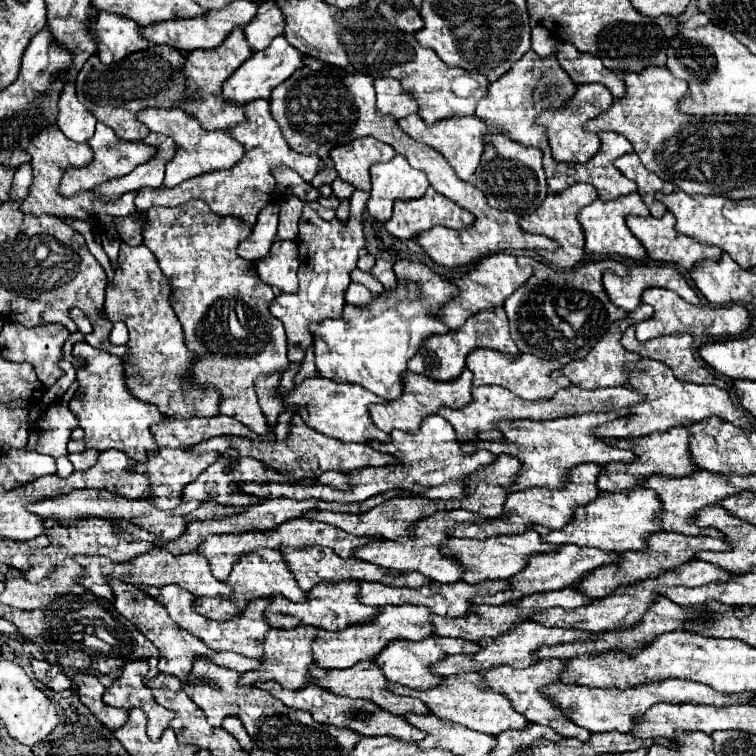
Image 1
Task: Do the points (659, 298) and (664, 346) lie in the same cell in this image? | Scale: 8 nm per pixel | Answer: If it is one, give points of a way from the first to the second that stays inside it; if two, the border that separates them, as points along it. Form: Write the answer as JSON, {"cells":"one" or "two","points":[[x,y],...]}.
{"cells":"two","points":[[635,326],[637,339],[642,342],[647,342],[651,339],[656,339],[659,337],[676,335],[677,333],[690,333],[691,335],[695,336]]}

